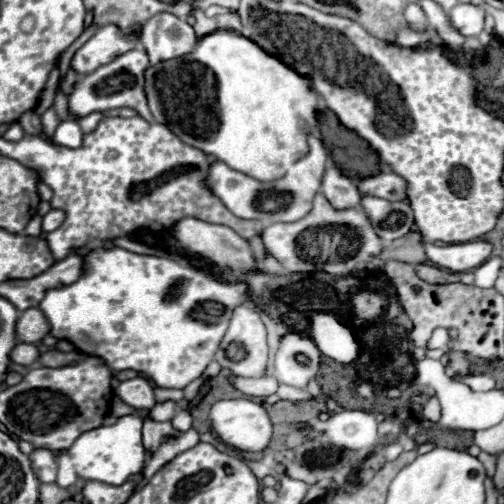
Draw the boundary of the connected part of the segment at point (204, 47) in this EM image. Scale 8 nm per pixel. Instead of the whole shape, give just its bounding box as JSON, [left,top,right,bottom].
[146,30,320,182]

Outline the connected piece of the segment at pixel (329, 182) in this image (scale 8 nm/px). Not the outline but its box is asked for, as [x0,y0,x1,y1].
[320,166,362,210]

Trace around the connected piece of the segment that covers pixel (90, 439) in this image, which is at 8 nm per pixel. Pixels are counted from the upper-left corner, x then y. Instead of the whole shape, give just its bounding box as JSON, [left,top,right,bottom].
[56,414,148,488]

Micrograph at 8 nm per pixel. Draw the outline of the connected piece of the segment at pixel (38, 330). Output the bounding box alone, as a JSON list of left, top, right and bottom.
[16,308,50,344]

